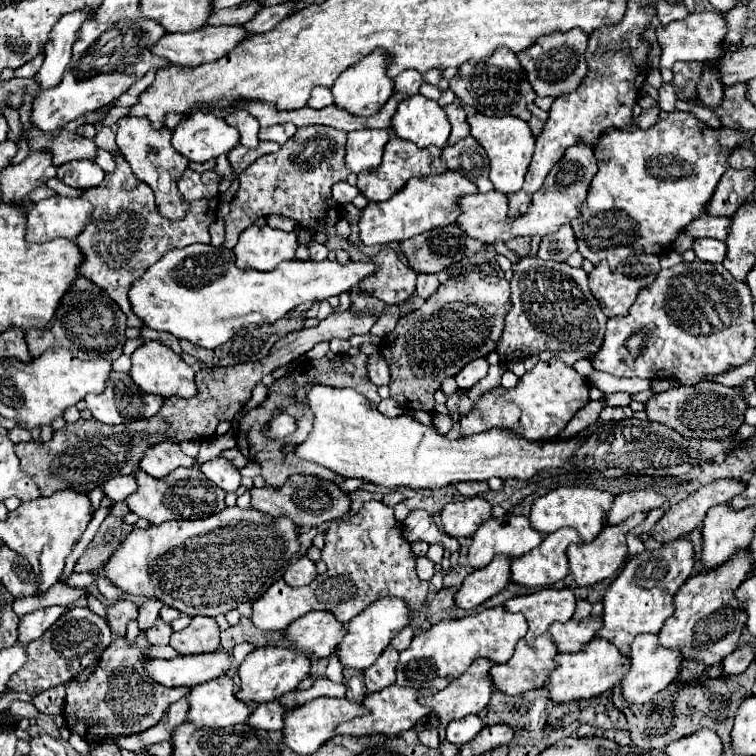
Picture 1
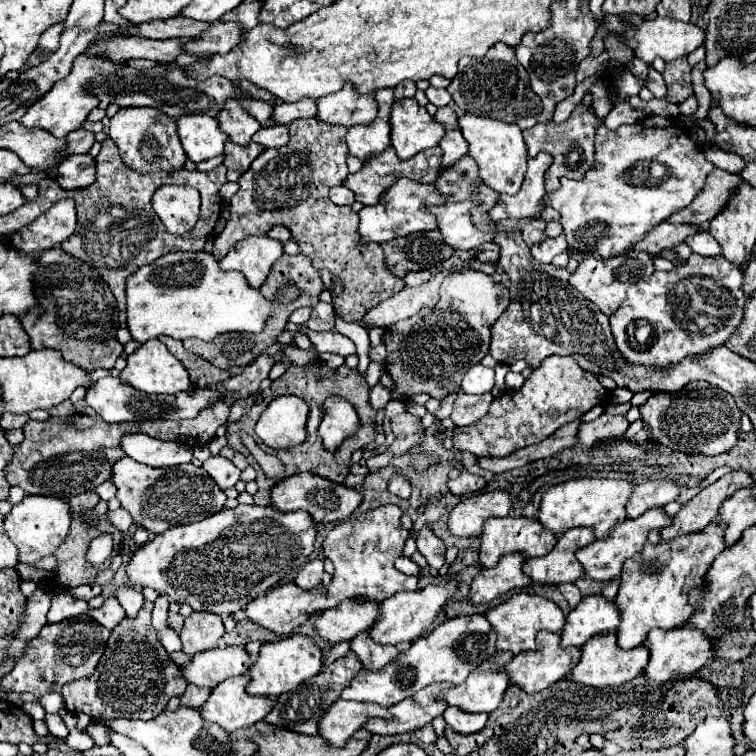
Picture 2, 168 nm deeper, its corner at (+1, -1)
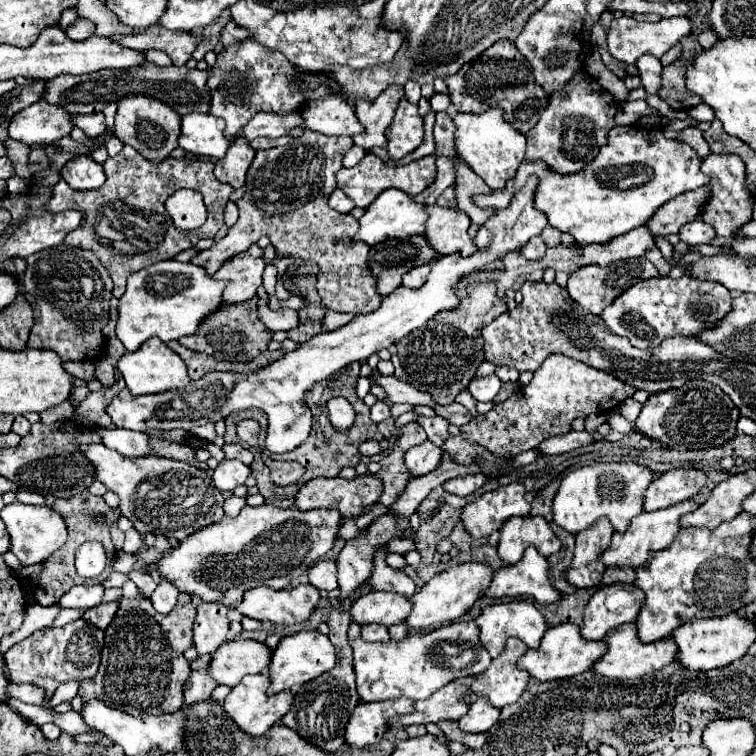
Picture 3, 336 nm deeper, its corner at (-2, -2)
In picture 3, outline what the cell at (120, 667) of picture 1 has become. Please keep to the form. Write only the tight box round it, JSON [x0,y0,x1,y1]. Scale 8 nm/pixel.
[78,594,196,716]

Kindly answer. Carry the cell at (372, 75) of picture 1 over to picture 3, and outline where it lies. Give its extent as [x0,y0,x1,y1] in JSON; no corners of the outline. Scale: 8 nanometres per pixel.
[300,94,364,136]

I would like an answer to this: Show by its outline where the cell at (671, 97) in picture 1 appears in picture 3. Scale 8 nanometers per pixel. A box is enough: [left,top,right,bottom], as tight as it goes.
[636,54,662,94]

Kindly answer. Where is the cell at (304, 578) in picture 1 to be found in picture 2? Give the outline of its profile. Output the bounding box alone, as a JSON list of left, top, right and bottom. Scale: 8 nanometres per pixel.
[295,559,323,589]

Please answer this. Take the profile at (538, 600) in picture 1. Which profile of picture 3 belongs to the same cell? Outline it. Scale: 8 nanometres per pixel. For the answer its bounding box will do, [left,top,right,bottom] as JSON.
[476,600,548,658]

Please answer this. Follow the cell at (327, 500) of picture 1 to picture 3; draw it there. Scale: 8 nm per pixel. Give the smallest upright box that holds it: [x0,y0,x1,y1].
[296,474,382,518]

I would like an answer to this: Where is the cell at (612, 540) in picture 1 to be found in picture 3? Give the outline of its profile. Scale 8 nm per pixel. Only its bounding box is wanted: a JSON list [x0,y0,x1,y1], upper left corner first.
[600,500,700,568]

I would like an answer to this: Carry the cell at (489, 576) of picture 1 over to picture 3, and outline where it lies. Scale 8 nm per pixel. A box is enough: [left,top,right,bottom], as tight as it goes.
[486,546,562,606]

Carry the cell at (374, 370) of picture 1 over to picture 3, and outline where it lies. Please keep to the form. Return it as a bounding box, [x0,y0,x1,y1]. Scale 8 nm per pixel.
[370,402,390,424]

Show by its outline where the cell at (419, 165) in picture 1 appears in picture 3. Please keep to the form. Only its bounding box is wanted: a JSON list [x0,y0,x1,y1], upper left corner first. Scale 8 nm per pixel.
[336,154,436,208]

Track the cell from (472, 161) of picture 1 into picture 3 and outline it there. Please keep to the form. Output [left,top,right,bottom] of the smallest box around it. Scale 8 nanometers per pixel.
[436,186,458,210]

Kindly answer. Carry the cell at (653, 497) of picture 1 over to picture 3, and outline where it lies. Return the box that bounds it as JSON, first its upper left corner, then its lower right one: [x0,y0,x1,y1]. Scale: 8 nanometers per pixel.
[644,466,706,512]

